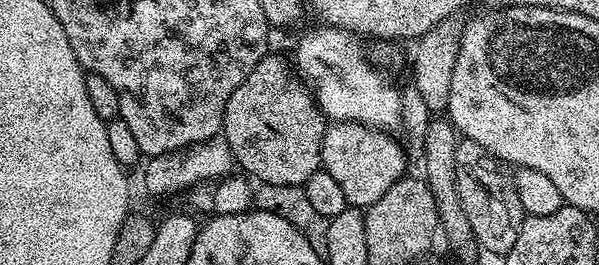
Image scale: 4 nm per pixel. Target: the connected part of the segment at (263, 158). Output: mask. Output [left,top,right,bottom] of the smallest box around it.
[221,54,327,187]

